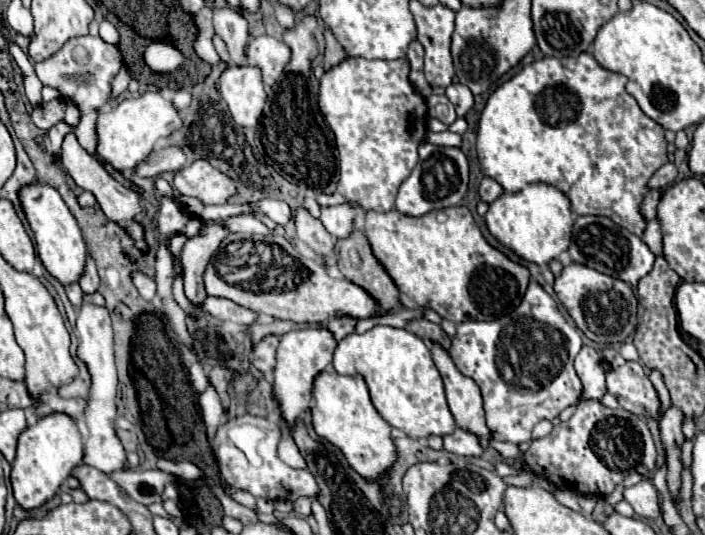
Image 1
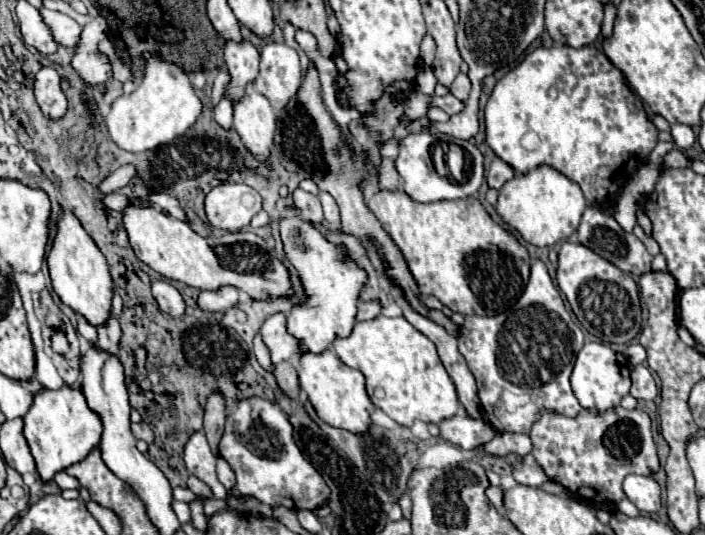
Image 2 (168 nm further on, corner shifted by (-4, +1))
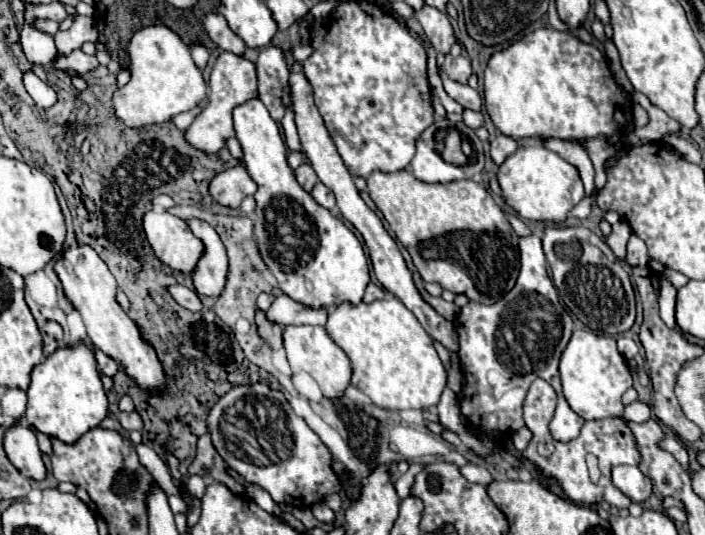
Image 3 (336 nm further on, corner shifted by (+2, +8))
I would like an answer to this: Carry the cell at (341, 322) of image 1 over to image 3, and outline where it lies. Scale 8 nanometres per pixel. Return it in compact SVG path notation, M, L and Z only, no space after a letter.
M369 283L367 289L365 289L365 295L363 295L363 301L371 303L371 301L377 301L377 299L383 299L383 297L385 297L385 289L375 285L375 283Z

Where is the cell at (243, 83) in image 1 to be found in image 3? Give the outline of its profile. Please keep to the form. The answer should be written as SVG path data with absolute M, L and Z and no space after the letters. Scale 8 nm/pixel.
M251 99L233 111L235 121L235 133L245 153L245 165L251 175L251 179L257 183L255 193L255 241L261 253L261 259L271 269L271 273L277 277L279 289L289 295L291 299L307 305L307 307L331 307L339 305L343 301L361 303L363 291L369 283L369 265L367 257L363 253L361 241L355 237L355 233L335 215L331 215L329 209L321 207L311 193L307 193L295 179L293 169L287 163L287 147L281 139L277 123L271 119L267 107L259 99Z

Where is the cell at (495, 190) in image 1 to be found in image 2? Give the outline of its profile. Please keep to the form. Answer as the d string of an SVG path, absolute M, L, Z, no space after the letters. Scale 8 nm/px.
M495 158L495 160L491 162L489 174L487 174L487 184L489 184L489 188L499 190L499 188L501 188L505 182L509 182L513 176L515 176L515 172L513 172L503 160Z

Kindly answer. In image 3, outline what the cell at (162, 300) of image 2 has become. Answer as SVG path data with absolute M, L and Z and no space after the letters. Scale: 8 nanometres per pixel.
M171 285L171 287L169 287L169 293L173 295L173 299L175 299L181 307L185 307L185 309L189 309L189 311L201 311L201 309L203 309L199 295L197 295L195 291L183 287L183 285Z

